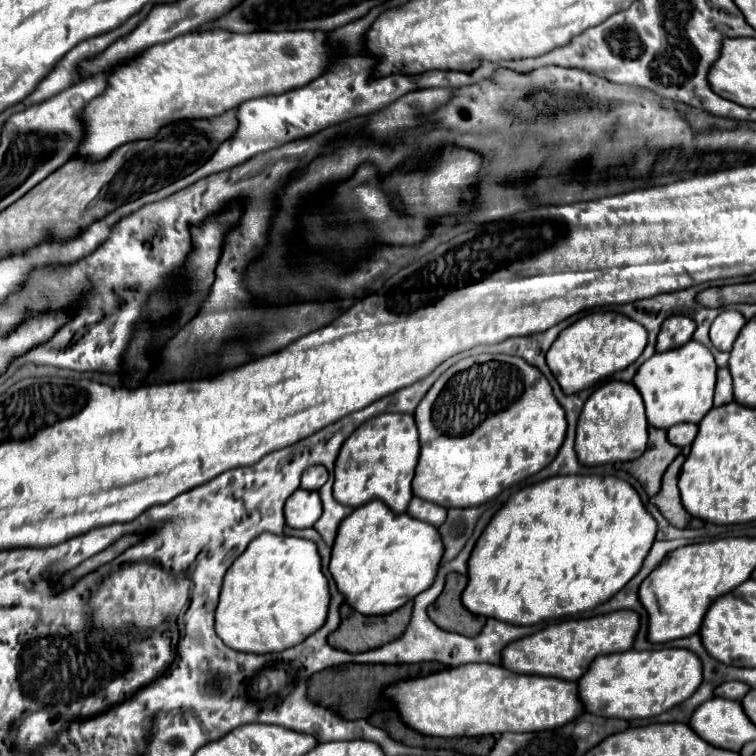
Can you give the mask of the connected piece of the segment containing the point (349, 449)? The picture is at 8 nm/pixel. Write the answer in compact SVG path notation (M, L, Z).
M379 414L363 422L341 446L339 458L335 462L333 496L343 506L351 506L351 508L359 508L371 500L381 500L395 514L405 514L405 506L409 506L409 500L413 498L411 480L415 476L417 462L419 462L419 436L417 436L417 426L413 416L411 414Z

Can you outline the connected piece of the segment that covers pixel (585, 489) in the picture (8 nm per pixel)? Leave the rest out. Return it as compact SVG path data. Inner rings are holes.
M553 476L553 478L547 478L547 480L537 482L533 486L525 486L519 492L509 496L509 500L491 518L491 522L483 530L481 538L477 540L475 550L469 558L469 584L463 590L463 604L473 614L495 618L495 620L517 624L517 626L533 626L539 622L549 622L553 618L559 620L559 618L567 618L573 614L593 610L599 604L611 600L641 570L641 564L643 564L645 556L649 554L649 548L653 546L655 534L657 534L657 522L645 510L637 490L621 478L615 478L615 476Z

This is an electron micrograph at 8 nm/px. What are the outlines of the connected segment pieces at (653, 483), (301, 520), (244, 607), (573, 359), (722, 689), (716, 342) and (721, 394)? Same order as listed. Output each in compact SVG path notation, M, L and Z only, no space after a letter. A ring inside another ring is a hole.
M653 426L649 428L649 440L651 442L647 444L647 450L643 452L643 456L639 456L633 462L623 462L621 468L631 476L635 476L643 484L649 496L655 496L659 492L663 472L681 450L669 444L665 430L657 430Z
M297 490L289 496L285 504L285 520L291 528L313 528L313 524L321 518L323 504L317 492Z
M261 534L225 574L215 630L229 648L239 652L283 652L325 624L329 600L329 582L321 572L321 556L311 540Z
M591 312L567 326L553 348L549 348L547 364L565 394L575 394L607 380L611 374L631 366L645 350L647 330L619 312Z
M725 682L715 690L715 696L729 698L729 700L743 700L743 696L749 692L747 684L741 682Z
M723 310L711 324L711 342L717 350L731 350L739 330L743 328L745 318L737 310Z
M729 368L717 370L717 386L715 386L715 406L727 404L733 400L733 388L731 388L731 374Z

